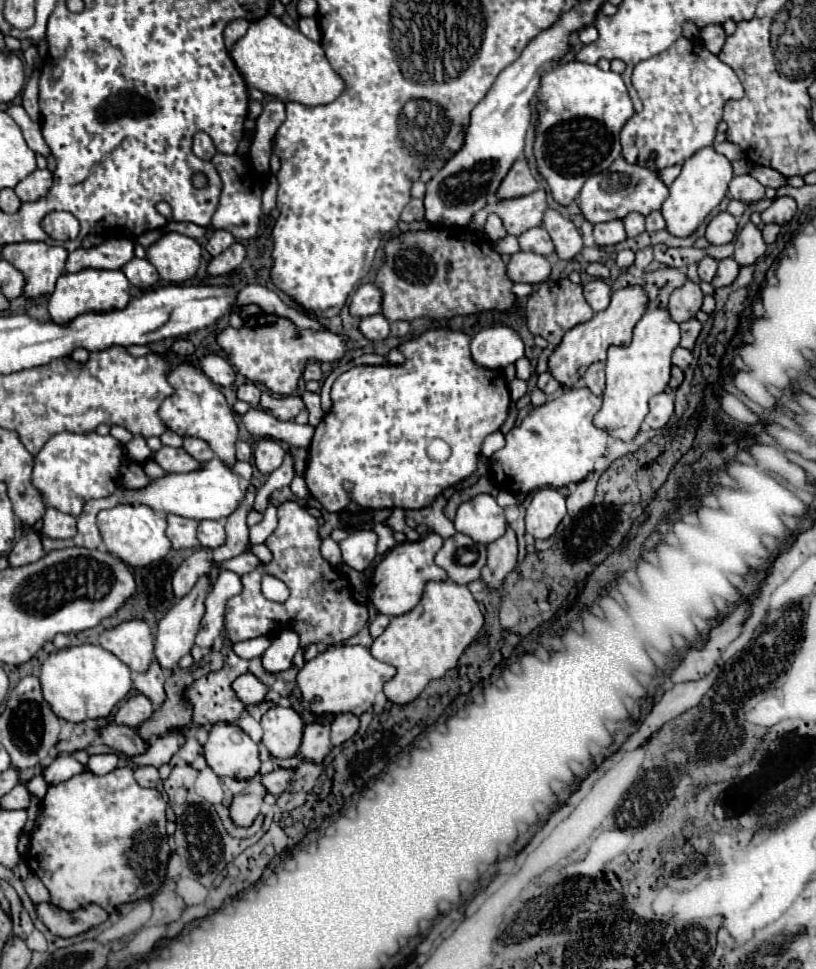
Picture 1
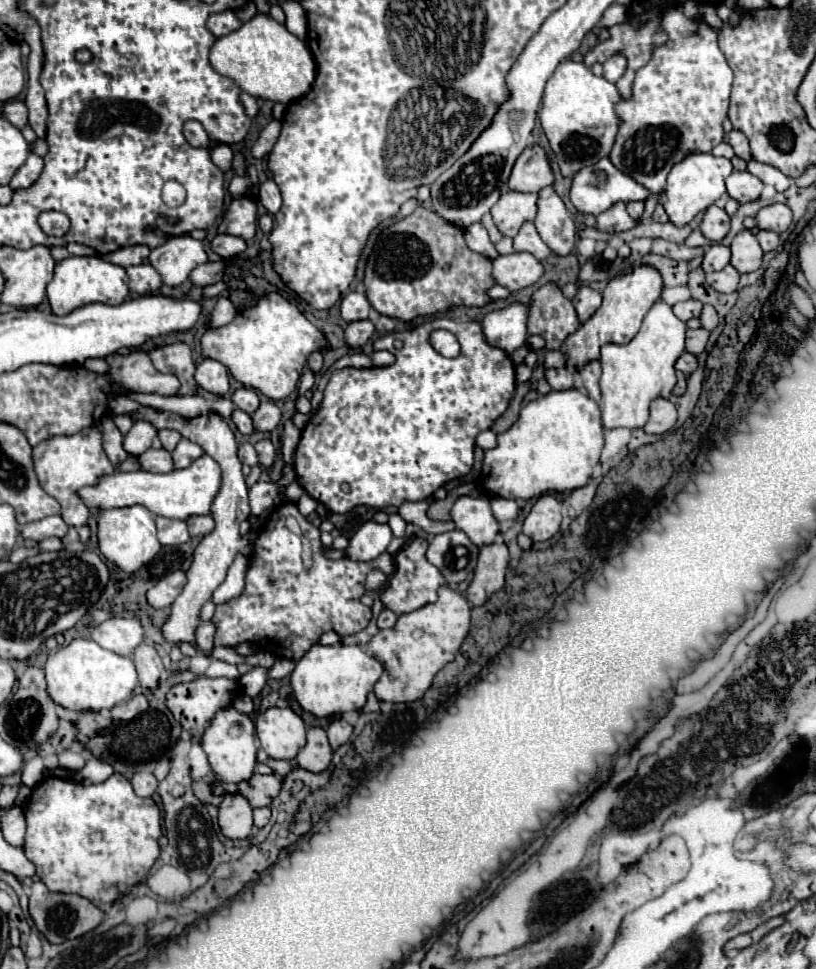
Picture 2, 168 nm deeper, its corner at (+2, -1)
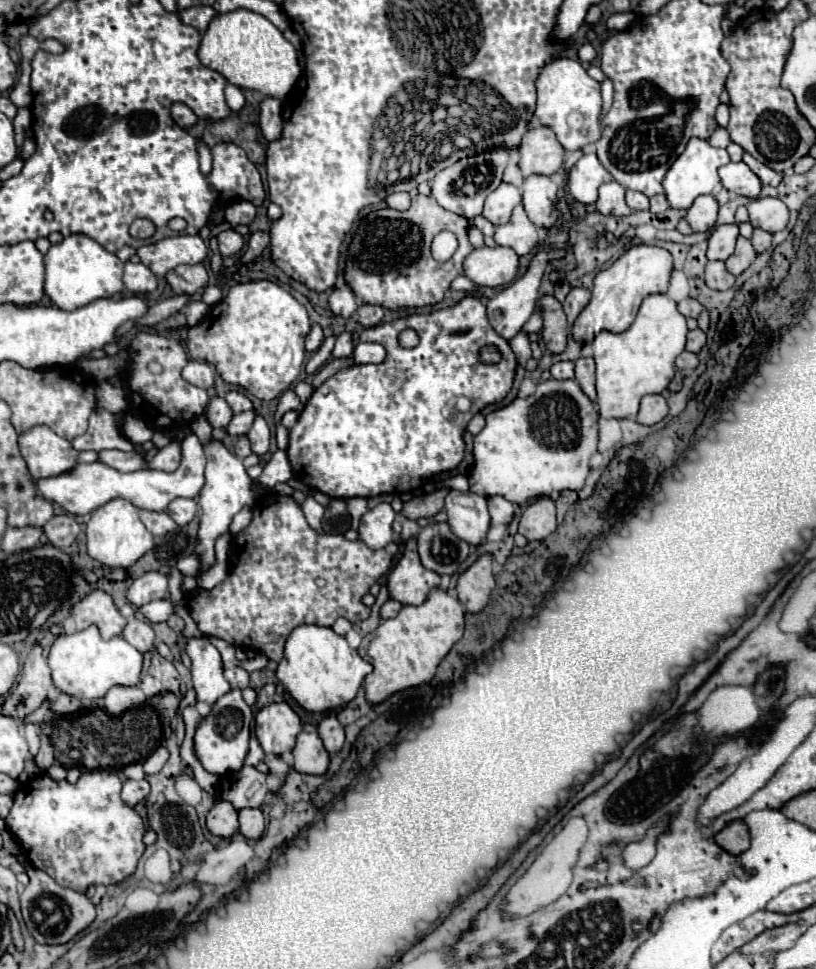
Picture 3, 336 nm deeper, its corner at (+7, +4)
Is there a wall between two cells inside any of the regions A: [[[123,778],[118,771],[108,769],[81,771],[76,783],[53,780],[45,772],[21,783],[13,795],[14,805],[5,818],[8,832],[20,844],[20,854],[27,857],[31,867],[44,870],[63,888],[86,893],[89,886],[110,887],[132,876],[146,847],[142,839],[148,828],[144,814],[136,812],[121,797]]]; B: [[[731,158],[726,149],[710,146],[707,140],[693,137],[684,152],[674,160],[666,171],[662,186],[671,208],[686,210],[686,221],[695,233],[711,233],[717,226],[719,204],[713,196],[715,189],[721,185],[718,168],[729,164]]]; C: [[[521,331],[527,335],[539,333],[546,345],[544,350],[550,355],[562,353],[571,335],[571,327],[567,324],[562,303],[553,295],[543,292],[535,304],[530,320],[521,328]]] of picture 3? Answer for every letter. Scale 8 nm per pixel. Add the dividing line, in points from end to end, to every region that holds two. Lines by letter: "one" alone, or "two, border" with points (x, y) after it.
A: one
B: two, border (712, 195), (700, 195), (689, 206), (687, 211)
C: two, border (535, 308), (541, 316), (542, 326), (540, 333)

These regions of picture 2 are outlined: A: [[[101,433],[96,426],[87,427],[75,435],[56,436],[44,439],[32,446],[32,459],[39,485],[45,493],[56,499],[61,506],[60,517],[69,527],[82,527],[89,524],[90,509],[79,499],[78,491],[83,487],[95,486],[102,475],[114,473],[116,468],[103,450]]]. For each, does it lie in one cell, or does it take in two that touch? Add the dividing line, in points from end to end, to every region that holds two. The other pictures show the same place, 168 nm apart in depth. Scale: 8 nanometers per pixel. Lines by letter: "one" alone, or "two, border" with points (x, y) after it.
A: one

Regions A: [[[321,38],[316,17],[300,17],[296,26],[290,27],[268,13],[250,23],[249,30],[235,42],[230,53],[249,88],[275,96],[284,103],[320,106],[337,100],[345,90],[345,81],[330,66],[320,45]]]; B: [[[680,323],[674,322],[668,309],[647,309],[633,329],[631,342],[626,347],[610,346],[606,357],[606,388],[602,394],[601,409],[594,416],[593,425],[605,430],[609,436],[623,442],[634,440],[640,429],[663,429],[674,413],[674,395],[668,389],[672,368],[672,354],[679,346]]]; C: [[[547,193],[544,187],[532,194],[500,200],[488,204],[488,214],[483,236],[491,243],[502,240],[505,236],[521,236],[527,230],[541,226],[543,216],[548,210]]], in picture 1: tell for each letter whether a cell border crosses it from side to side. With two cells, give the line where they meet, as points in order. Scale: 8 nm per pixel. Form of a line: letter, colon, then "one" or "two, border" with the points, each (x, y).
A: two, border (296, 24), (303, 34), (319, 43)
B: two, border (668, 389), (655, 393), (648, 400), (648, 411), (643, 418), (643, 426)
C: two, border (490, 213), (493, 212), (500, 218), (508, 234)

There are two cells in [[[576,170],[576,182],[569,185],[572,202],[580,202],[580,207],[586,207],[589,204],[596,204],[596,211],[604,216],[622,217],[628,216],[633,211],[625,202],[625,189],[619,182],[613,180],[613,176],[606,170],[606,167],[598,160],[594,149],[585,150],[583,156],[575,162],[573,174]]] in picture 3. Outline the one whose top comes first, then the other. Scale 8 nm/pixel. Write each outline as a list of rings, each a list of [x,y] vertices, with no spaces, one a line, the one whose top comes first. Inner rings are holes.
[[[594,149],[585,150],[583,156],[575,162],[573,174],[576,170],[576,182],[569,185],[572,202],[580,202],[580,207],[595,204],[599,198],[599,189],[602,184],[612,182],[613,176],[598,160]]]
[[[616,180],[600,186],[599,198],[595,204],[596,211],[604,216],[622,217],[633,212],[625,202],[625,189]]]

